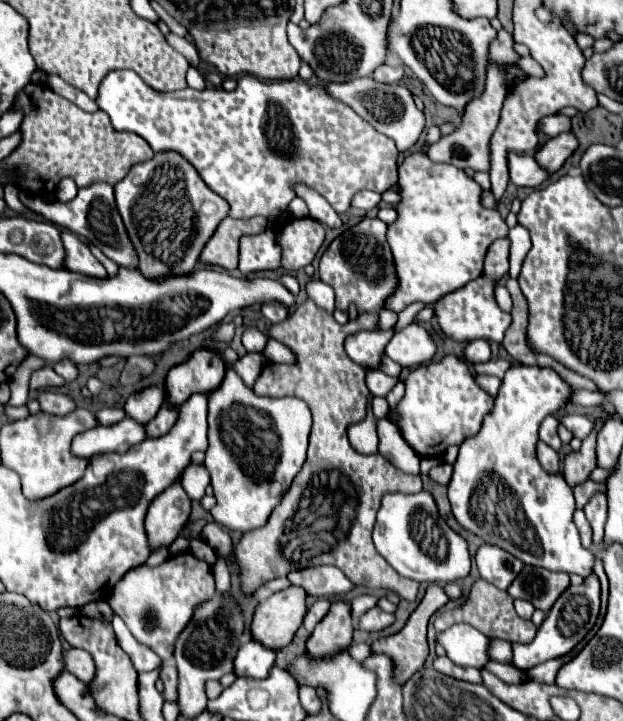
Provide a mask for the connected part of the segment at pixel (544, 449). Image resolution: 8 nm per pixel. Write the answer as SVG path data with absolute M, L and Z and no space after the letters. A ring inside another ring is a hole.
M537 442L537 458L543 466L543 470L547 470L549 474L557 474L561 468L561 458L555 450L551 450L545 442Z

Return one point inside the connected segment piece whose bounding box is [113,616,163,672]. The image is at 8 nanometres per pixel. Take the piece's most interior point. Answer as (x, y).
(143, 659)

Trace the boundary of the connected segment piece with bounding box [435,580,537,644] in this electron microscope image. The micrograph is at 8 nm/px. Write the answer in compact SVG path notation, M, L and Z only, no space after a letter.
M477 580L471 586L471 592L467 596L467 600L453 608L453 610L445 610L443 614L437 616L435 620L435 630L443 632L447 628L451 628L457 622L467 622L473 628L477 628L479 632L483 632L485 636L495 636L495 638L507 638L507 642L531 642L533 636L537 634L537 626L531 620L523 620L517 616L515 606L513 606L513 598L507 592L501 592L493 584L485 582L485 580Z

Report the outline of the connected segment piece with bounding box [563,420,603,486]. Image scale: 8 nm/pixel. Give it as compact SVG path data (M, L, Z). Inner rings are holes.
M597 420L595 432L587 436L577 452L565 456L563 462L563 476L569 486L577 486L589 478L589 472L595 468L595 434L601 428L603 420Z

